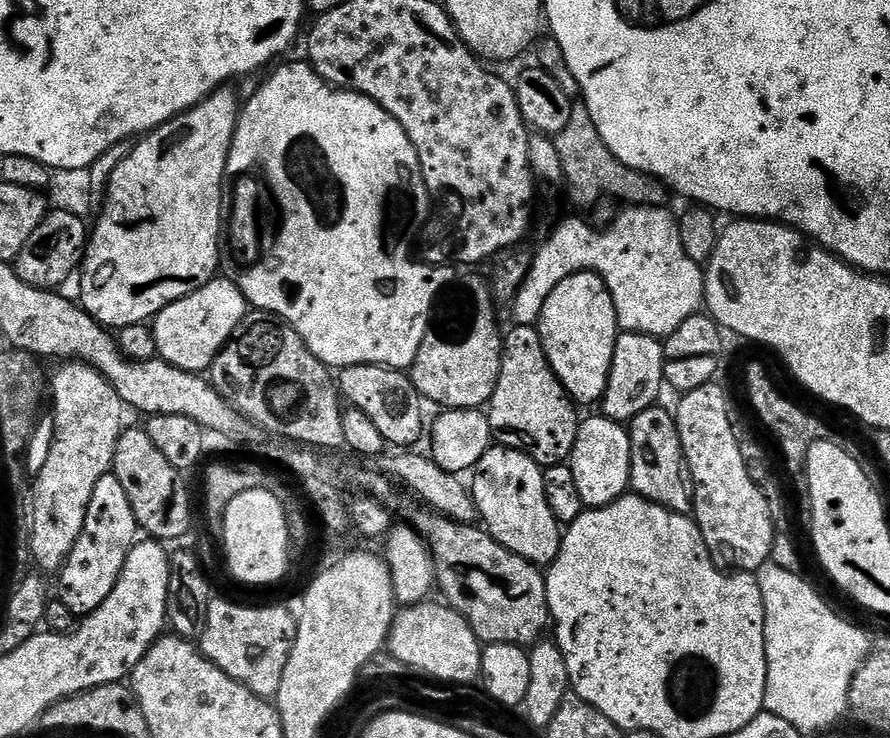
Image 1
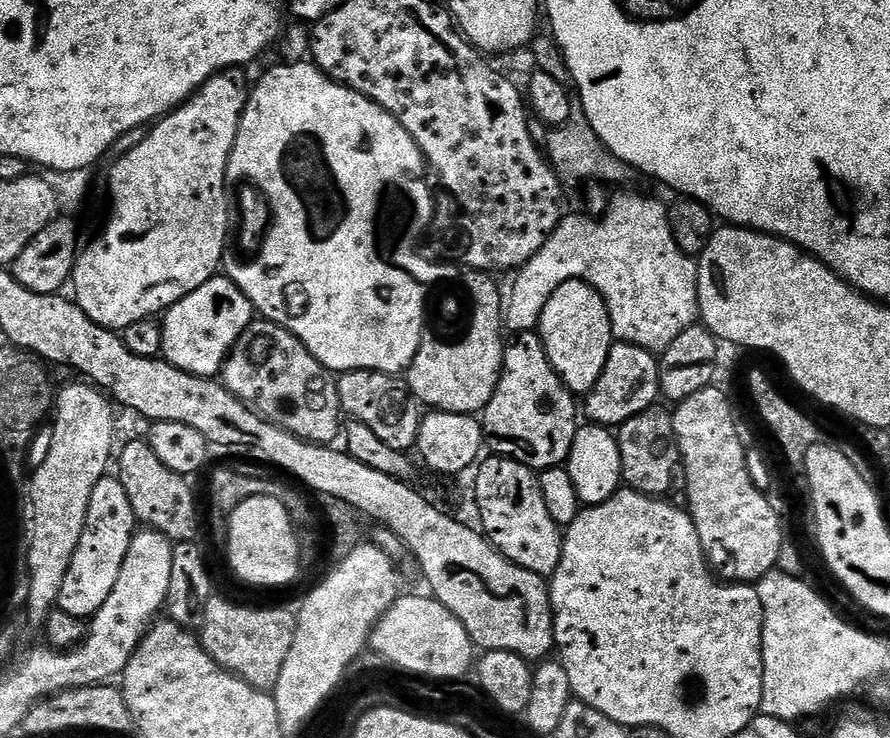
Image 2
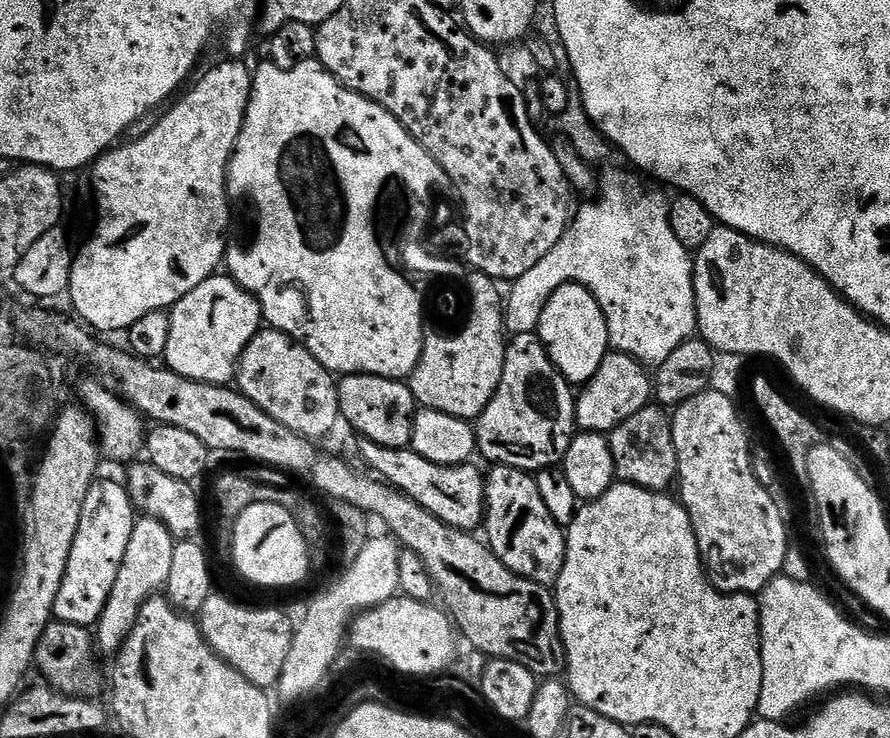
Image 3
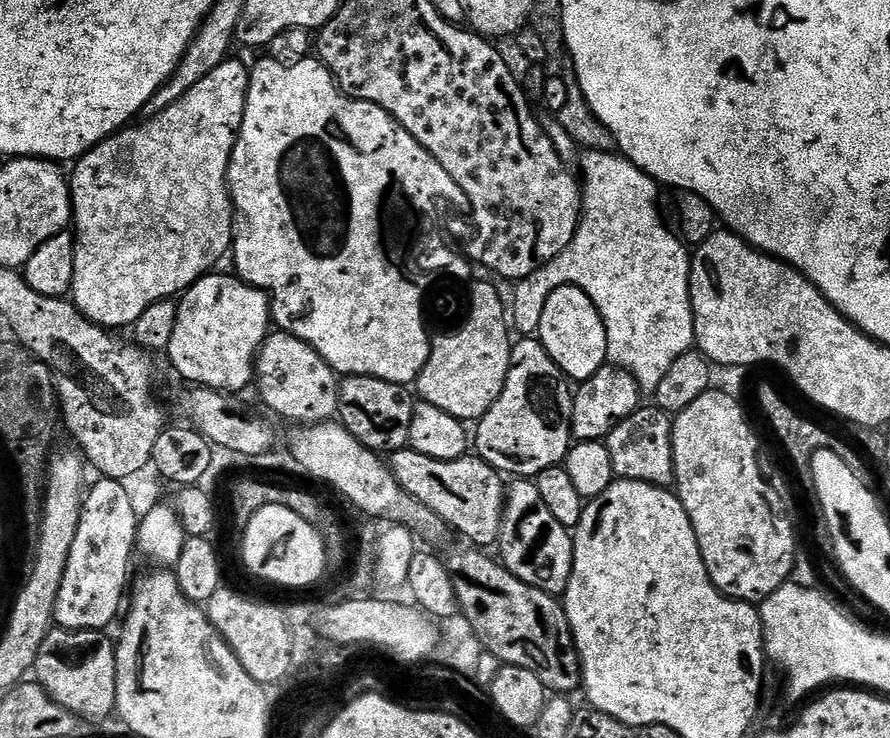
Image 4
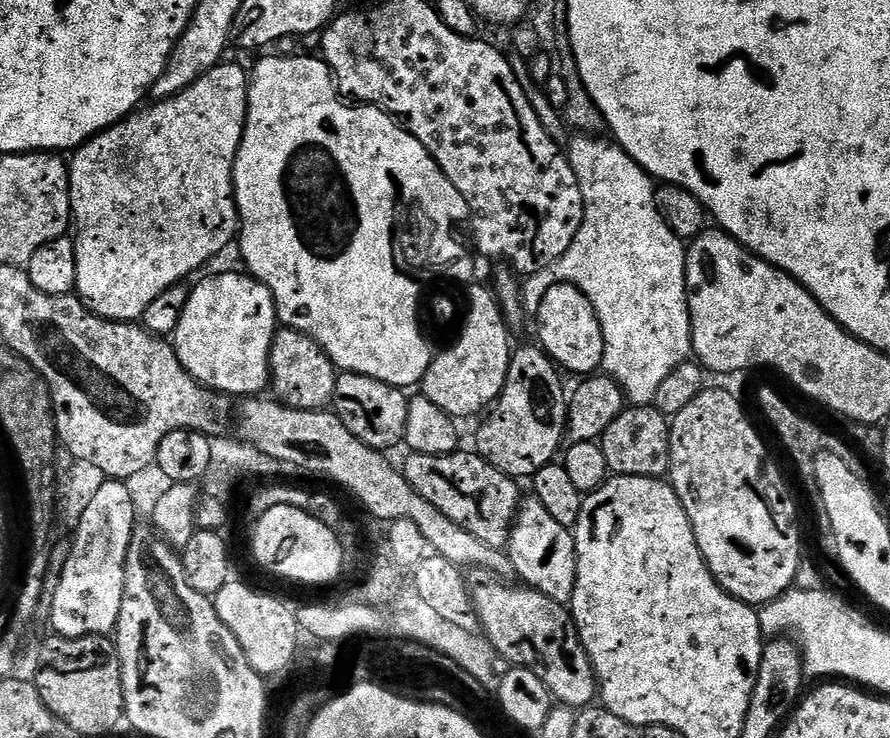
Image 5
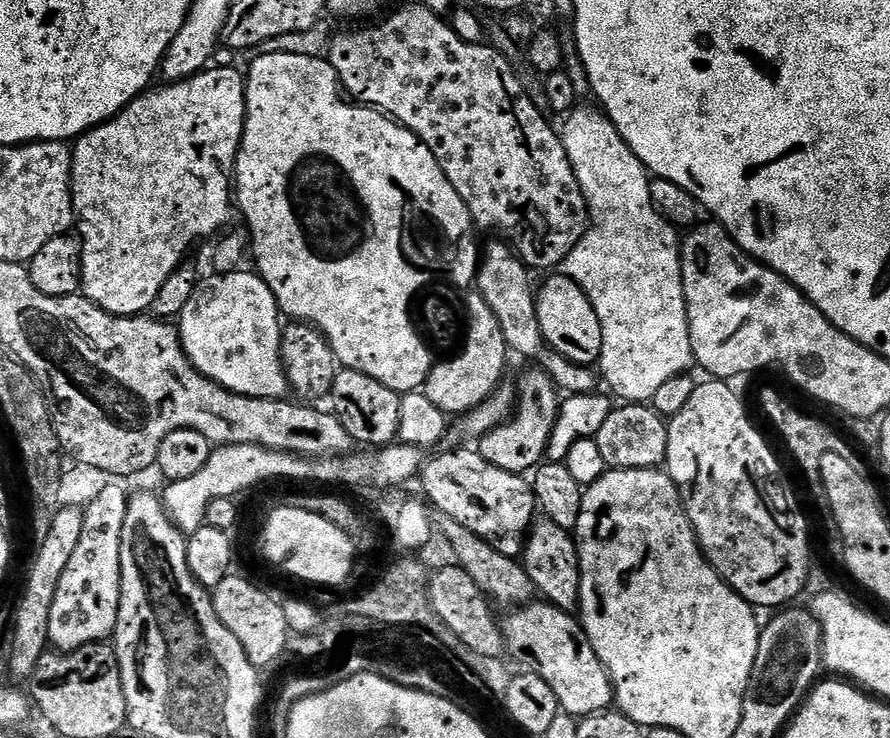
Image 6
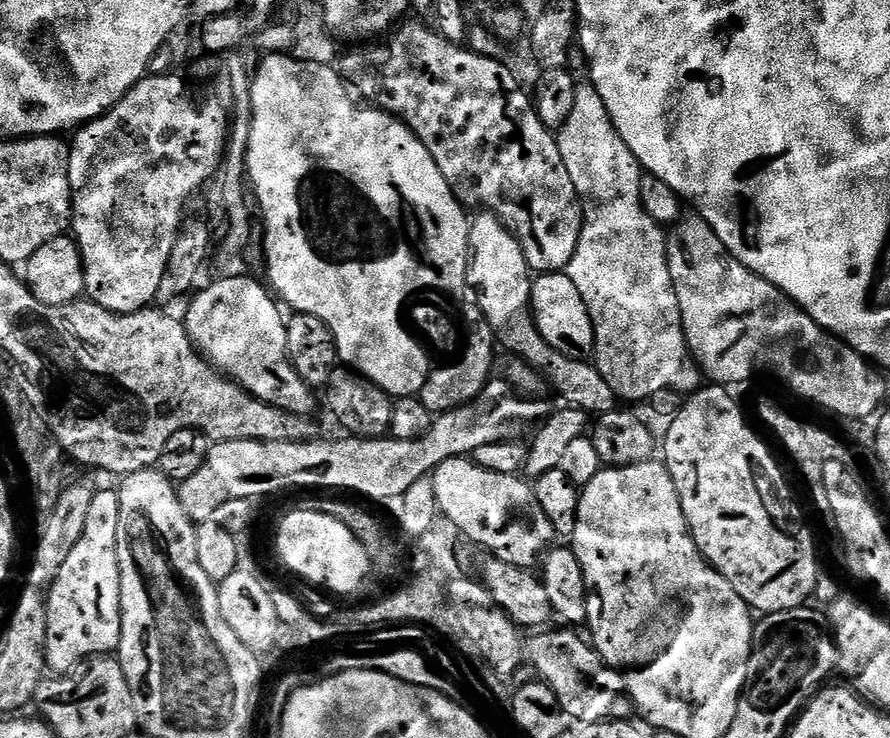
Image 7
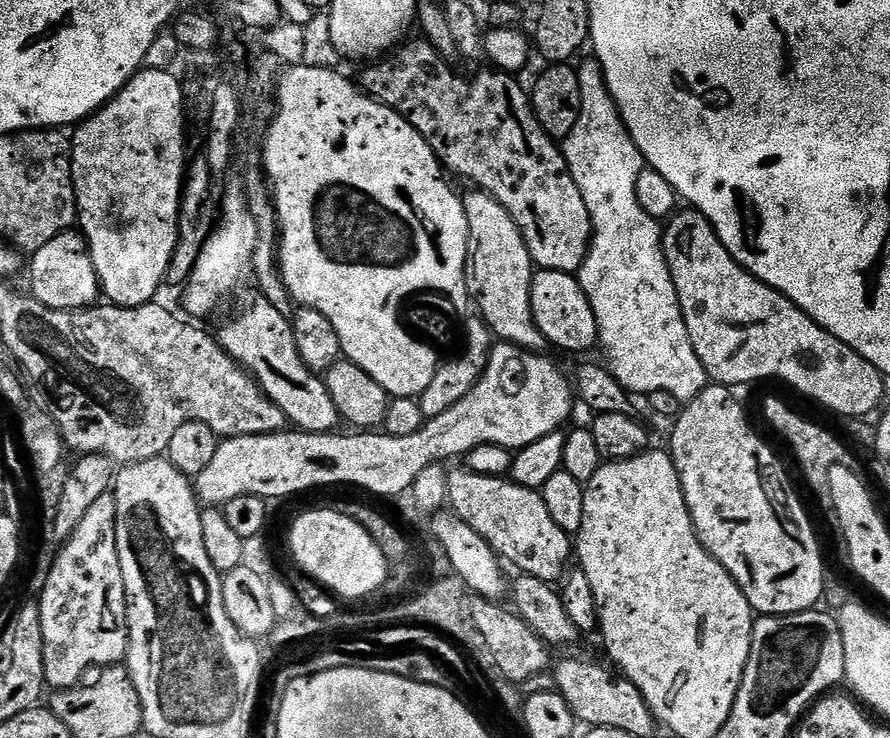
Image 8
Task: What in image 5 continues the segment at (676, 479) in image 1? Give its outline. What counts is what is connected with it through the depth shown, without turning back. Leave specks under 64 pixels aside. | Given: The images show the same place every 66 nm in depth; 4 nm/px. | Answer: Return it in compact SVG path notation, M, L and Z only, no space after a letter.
M628 406L606 426L598 441L602 454L606 454L606 466L612 476L654 478L668 476L670 466L669 417L655 406Z

